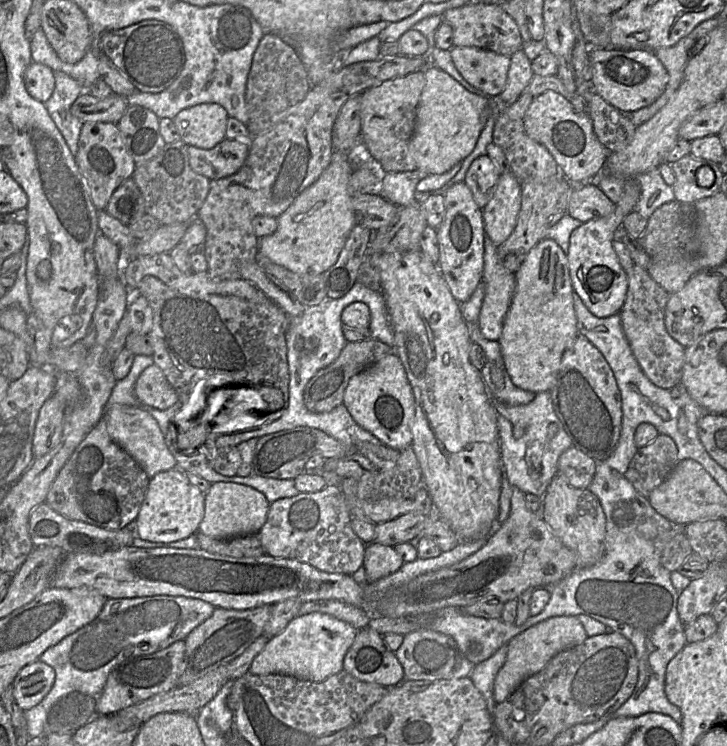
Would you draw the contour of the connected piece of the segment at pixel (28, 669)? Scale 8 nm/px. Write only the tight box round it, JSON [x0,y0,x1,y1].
[12,659,54,711]

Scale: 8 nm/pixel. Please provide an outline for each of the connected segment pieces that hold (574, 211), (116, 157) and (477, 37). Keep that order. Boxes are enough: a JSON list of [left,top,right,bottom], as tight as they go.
[[568,183,615,223],[74,122,135,211],[442,1,523,57]]

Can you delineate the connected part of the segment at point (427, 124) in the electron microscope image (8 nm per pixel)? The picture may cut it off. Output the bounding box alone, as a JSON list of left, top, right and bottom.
[409,66,491,175]

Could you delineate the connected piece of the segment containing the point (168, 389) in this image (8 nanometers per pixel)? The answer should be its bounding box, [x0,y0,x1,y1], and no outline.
[135,363,178,410]

